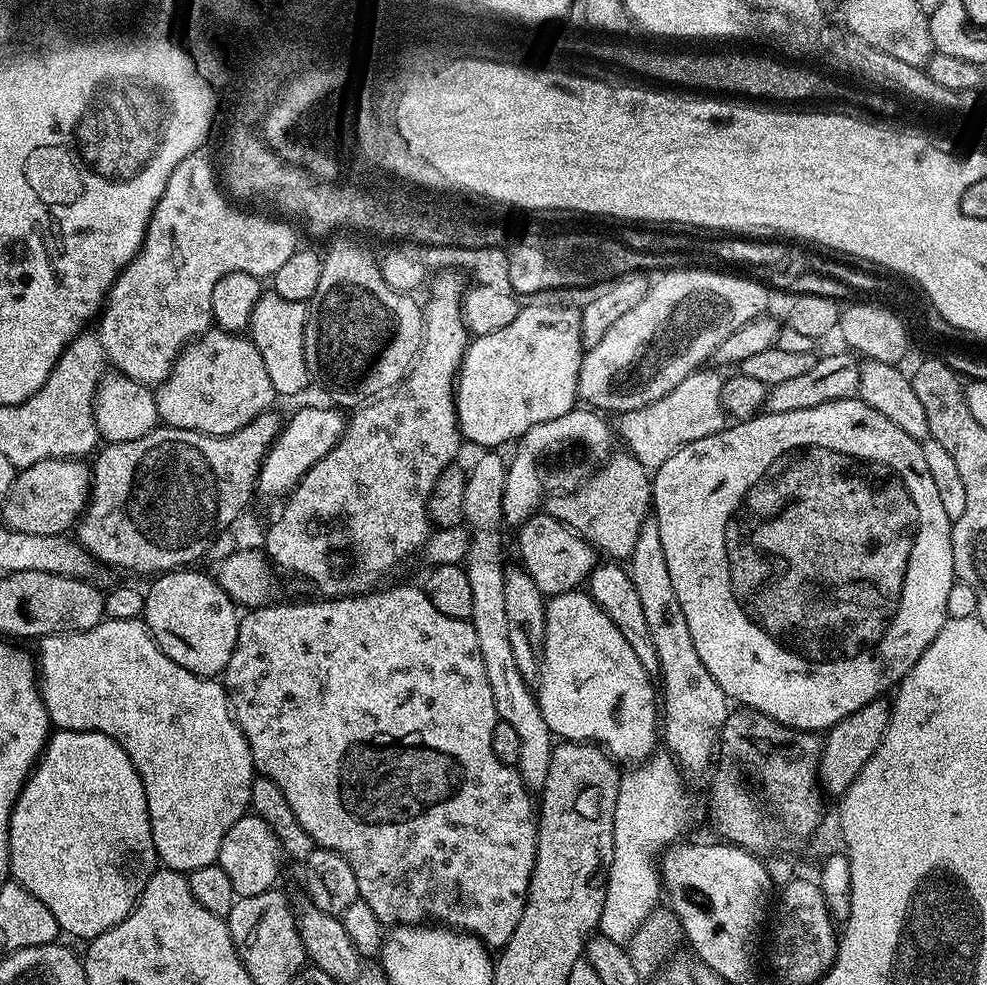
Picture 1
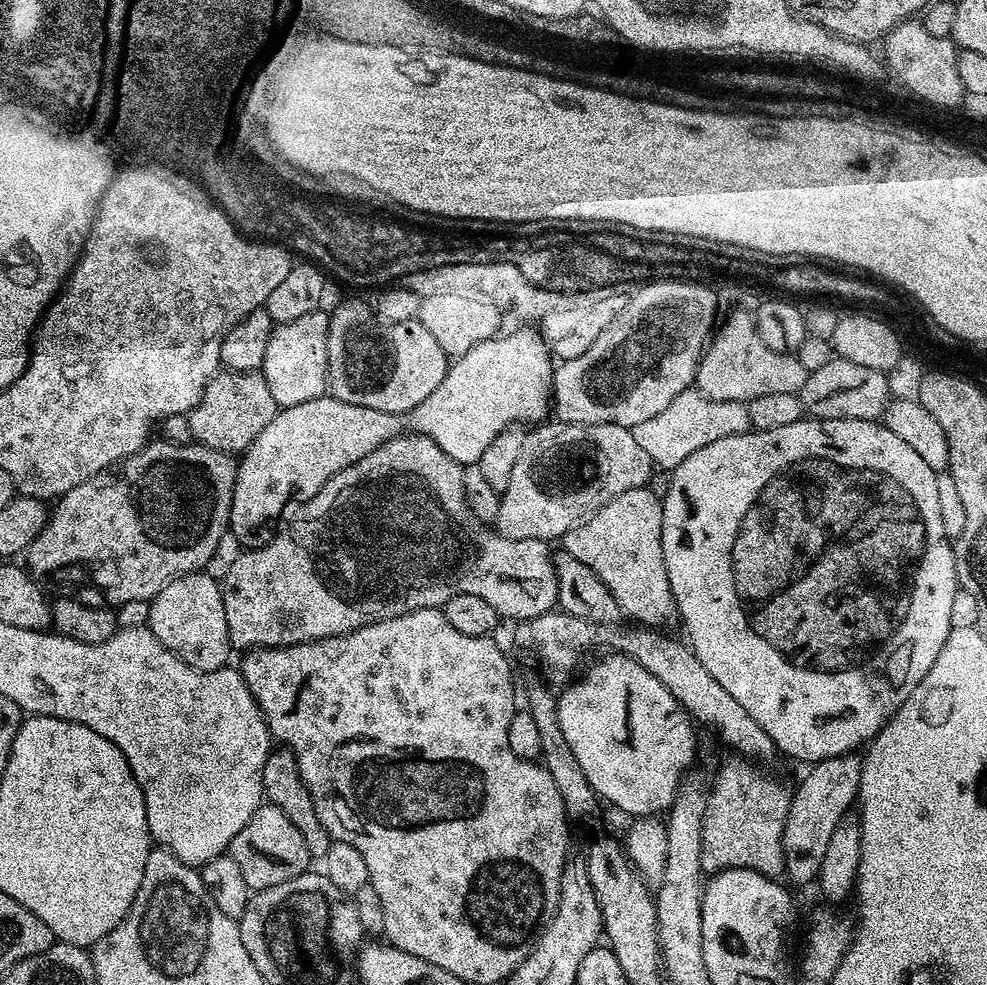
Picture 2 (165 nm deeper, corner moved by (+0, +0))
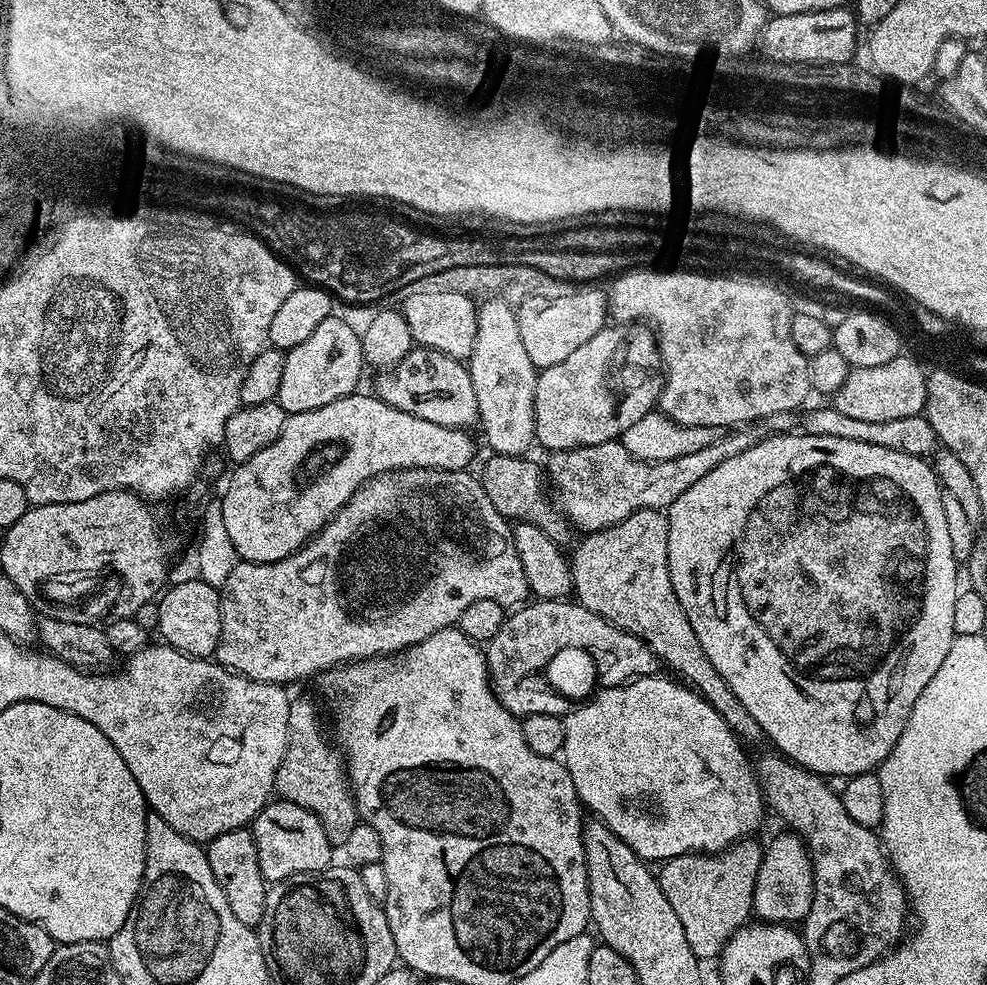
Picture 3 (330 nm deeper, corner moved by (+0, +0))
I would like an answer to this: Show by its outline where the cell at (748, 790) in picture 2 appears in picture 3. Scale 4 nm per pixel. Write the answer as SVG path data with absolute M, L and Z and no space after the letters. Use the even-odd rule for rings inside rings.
M752 838L738 840L715 854L687 852L663 861L661 868L664 869L659 869L662 894L666 894L666 902L674 906L674 914L678 914L682 930L686 930L686 942L690 942L690 950L694 950L701 962L715 961L732 933L753 915L754 886L764 857L764 848L754 841Z

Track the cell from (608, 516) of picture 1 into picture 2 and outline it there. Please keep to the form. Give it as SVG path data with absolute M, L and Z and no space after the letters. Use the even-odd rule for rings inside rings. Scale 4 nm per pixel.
M651 487L635 488L634 490L626 490L624 494L618 494L618 498L614 498L610 502L606 502L606 506L602 506L598 511L592 513L587 520L581 520L575 528L569 530L562 538L563 551L570 553L574 558L578 558L578 562L583 562L585 566L590 566L590 570L594 570L594 574L598 574L598 578L602 578L602 582L606 582L606 590L610 590L610 594L614 594L614 602L618 602L621 613L625 617L629 616L629 621L635 622L640 626L647 626L653 630L663 629L663 624L668 624L671 620L677 619L676 603L672 597L670 590L670 578L666 574L666 562L662 558L662 500L659 495L656 496L651 492Z

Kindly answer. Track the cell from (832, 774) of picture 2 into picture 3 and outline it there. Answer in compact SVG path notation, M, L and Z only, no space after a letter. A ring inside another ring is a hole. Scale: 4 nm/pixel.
M783 831L764 848L762 866L758 870L758 882L754 886L752 911L761 921L769 924L796 926L810 914L814 898L812 853L795 832Z

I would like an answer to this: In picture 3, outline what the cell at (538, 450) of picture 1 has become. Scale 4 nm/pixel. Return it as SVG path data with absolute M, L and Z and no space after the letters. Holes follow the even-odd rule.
M734 430L715 439L710 446L704 446L694 454L669 460L639 460L626 450L620 440L602 442L594 446L568 448L564 452L552 452L546 464L546 480L556 491L555 503L573 529L581 528L581 533L600 532L614 526L630 514L643 508L666 510L685 490L690 490L698 478L710 474L714 466L742 454L754 442L748 430Z

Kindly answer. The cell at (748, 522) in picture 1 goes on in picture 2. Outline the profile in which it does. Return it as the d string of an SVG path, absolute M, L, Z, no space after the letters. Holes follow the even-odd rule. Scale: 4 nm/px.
M805 418L798 422L790 422L790 426L774 426L774 430L749 430L742 434L734 434L730 438L718 438L718 442L710 442L710 446L702 446L702 450L694 450L694 454L690 454L686 462L671 469L672 481L669 482L668 489L662 492L662 558L666 562L666 574L670 578L670 590L676 603L679 623L684 623L683 635L686 637L686 643L698 658L698 662L702 662L702 666L706 666L706 671L716 679L718 686L722 686L722 690L726 690L726 694L730 694L730 698L734 698L734 702L738 702L738 706L742 706L742 710L746 710L746 714L750 714L750 718L754 718L754 722L758 722L758 726L762 726L762 730L770 734L770 738L781 753L785 752L796 760L815 762L835 756L846 756L856 750L859 744L867 745L872 737L878 736L888 721L903 709L906 698L910 698L912 691L920 687L922 678L926 678L930 666L934 666L934 658L938 658L946 638L953 630L950 626L950 609L958 587L954 544L948 539L942 526L942 510L938 507L936 473L937 471L931 469L909 443L898 438L883 422L854 418L841 420Z

